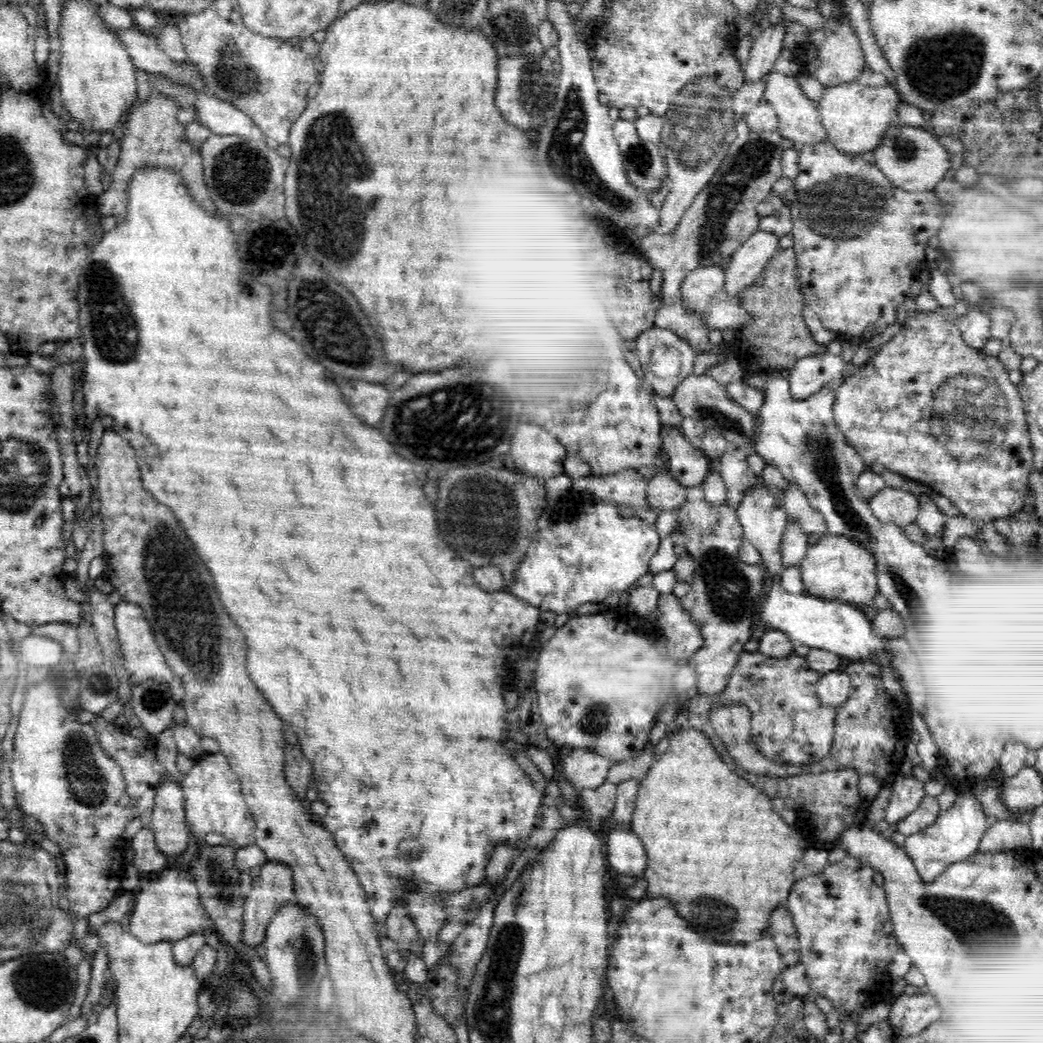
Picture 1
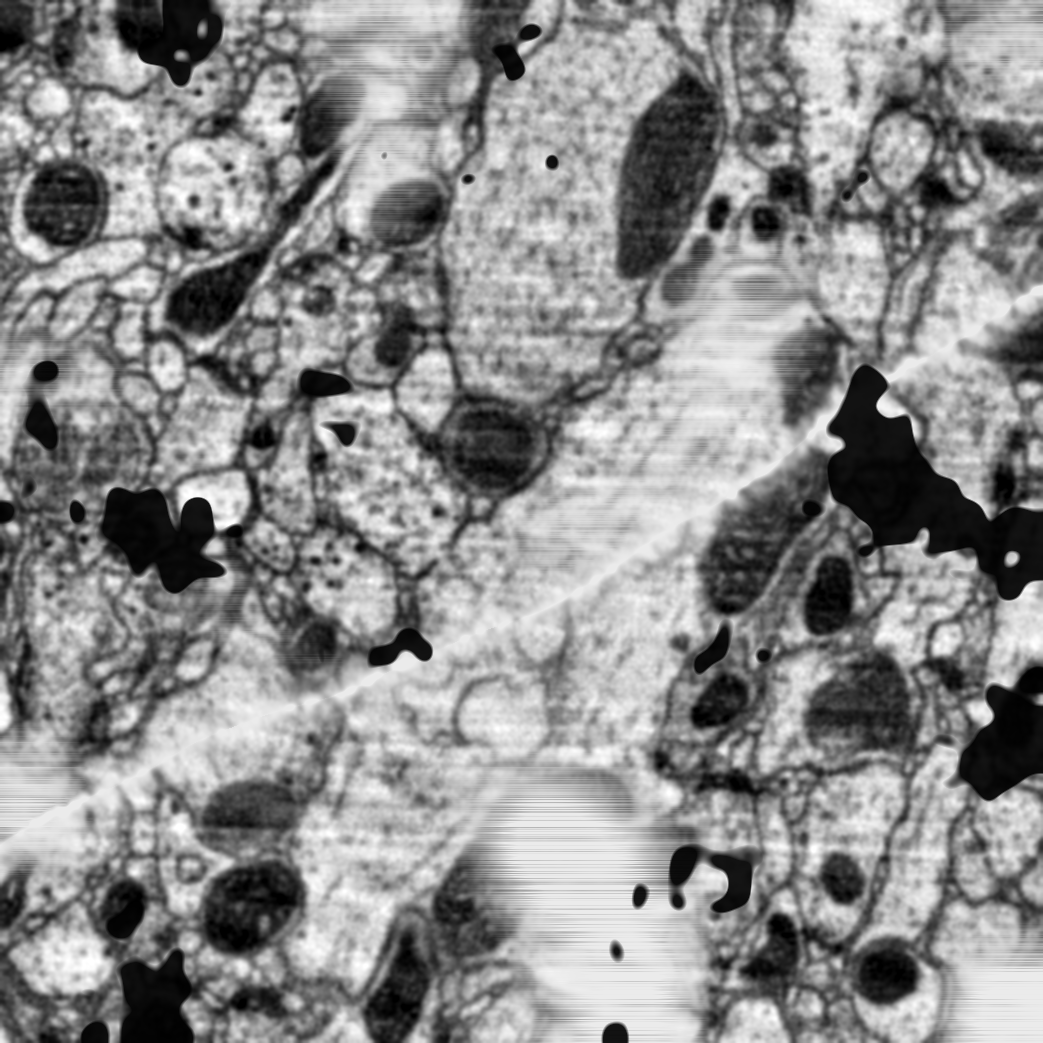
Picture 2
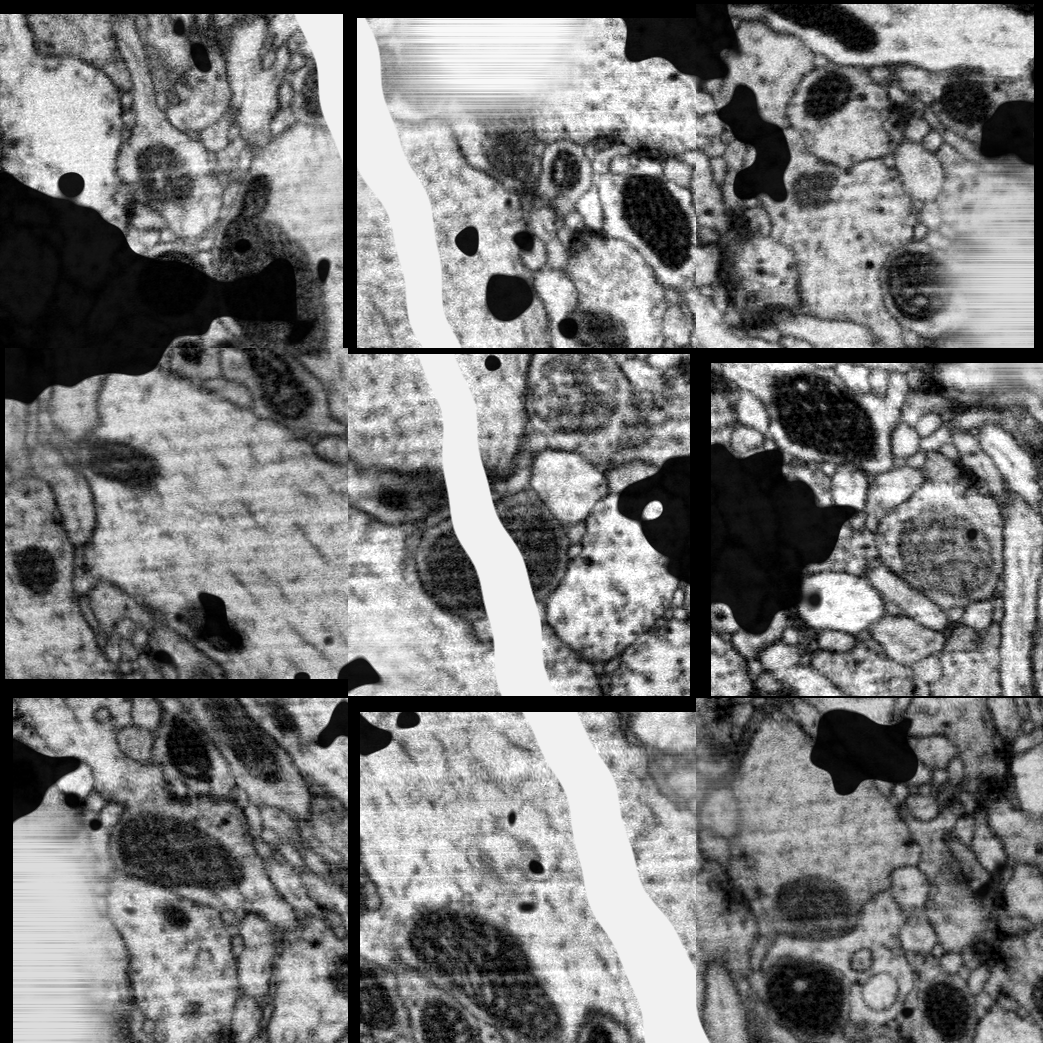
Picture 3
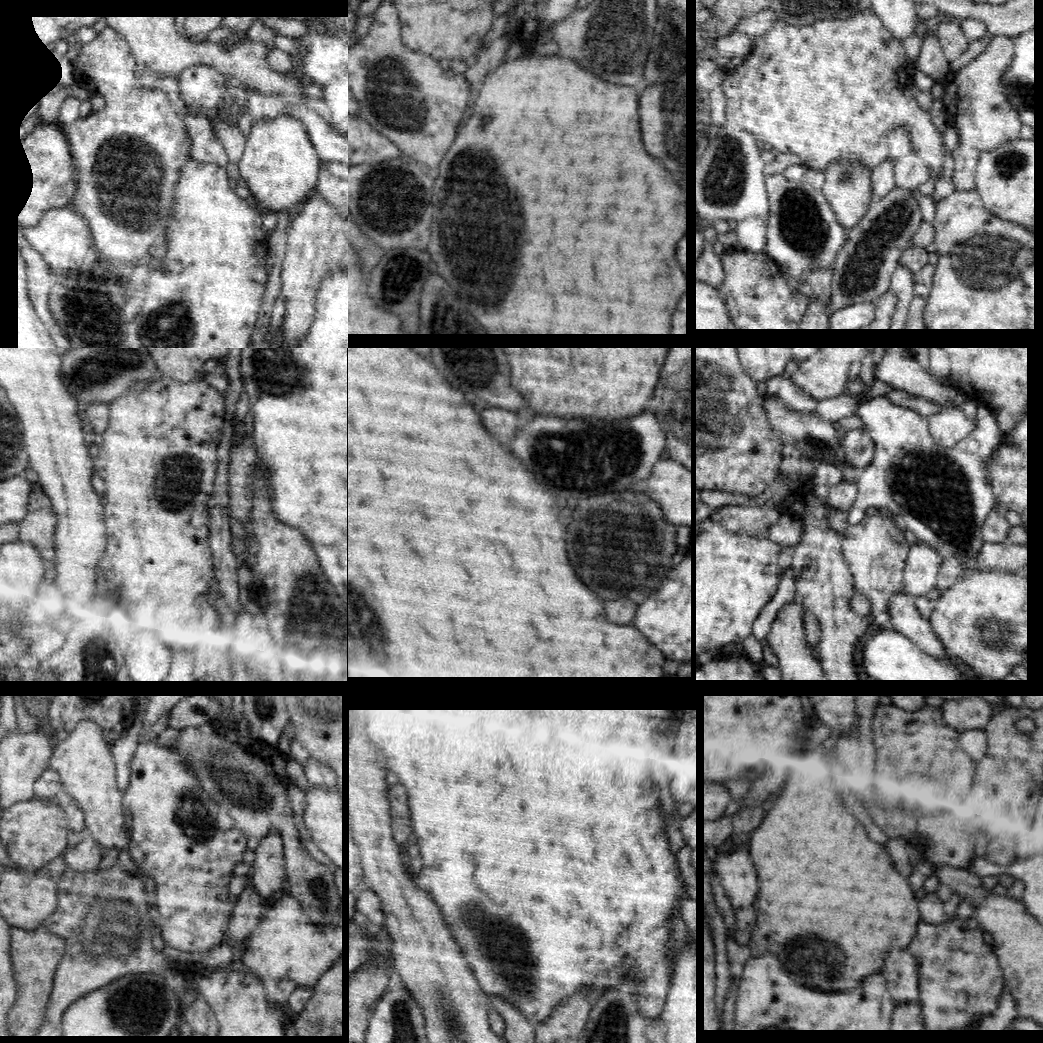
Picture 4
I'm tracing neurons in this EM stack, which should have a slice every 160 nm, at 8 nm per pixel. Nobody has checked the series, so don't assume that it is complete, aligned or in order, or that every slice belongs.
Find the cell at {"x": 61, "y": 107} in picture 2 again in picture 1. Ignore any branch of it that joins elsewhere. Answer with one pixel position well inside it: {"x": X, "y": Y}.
{"x": 910, "y": 158}

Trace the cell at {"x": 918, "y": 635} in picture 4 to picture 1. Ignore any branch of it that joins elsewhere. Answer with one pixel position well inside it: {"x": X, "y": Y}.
{"x": 762, "y": 524}

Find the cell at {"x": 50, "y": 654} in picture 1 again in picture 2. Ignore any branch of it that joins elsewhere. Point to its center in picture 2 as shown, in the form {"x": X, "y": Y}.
{"x": 949, "y": 638}

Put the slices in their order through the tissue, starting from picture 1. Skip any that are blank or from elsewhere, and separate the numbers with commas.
1, 4, 3, 2

